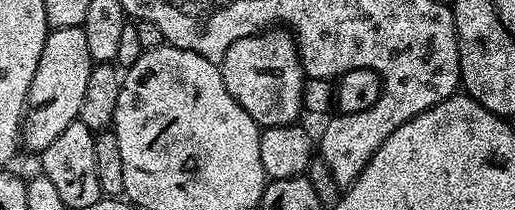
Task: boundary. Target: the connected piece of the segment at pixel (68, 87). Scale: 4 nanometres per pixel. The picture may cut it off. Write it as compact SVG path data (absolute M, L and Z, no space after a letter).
M84 27L79 28L55 28L45 39L43 54L39 54L39 66L35 70L35 78L31 78L31 90L29 91L29 102L25 106L25 119L21 121L20 143L25 144L33 151L40 154L71 126L71 122L78 119L80 108L83 106L83 96L87 94L87 78L91 78L91 70L95 61L87 50L87 34Z

